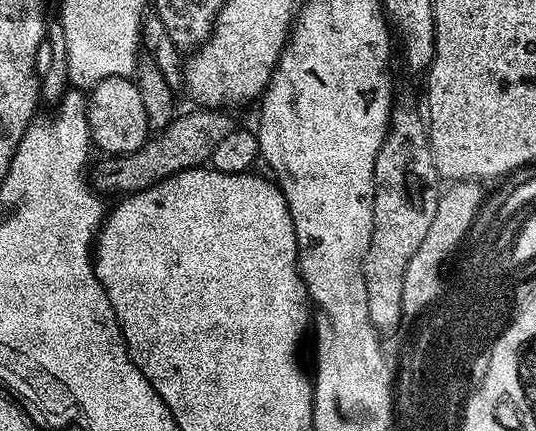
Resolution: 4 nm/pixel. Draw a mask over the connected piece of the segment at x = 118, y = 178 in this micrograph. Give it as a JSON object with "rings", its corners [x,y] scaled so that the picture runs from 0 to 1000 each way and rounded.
{"rings":[[[362,253],[356,267],[326,265],[325,276],[299,306],[282,311],[261,346],[237,360],[192,367],[192,378],[172,397],[172,432],[177,445],[228,443],[248,448],[276,439],[317,406],[349,397],[360,387],[390,381],[396,346],[425,311],[438,302],[440,285],[422,269],[414,253]]]}

